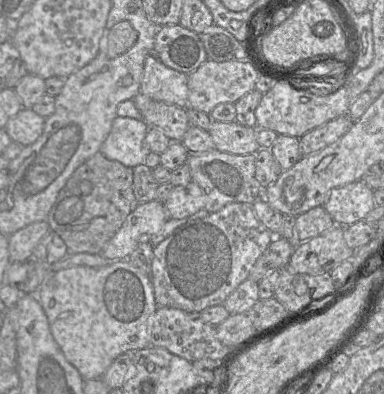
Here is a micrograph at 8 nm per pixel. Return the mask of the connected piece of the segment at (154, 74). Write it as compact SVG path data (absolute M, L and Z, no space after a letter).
M155 54L146 57L140 91L145 95L179 107L188 106L188 74L163 64Z

